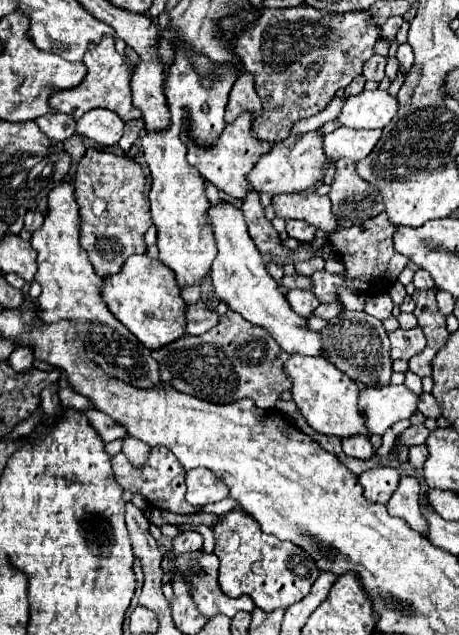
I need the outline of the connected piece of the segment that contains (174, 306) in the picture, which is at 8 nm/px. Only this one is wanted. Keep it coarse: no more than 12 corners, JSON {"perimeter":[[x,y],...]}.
{"perimeter":[[131,256],[103,282],[109,310],[145,348],[185,334],[171,268]]}

